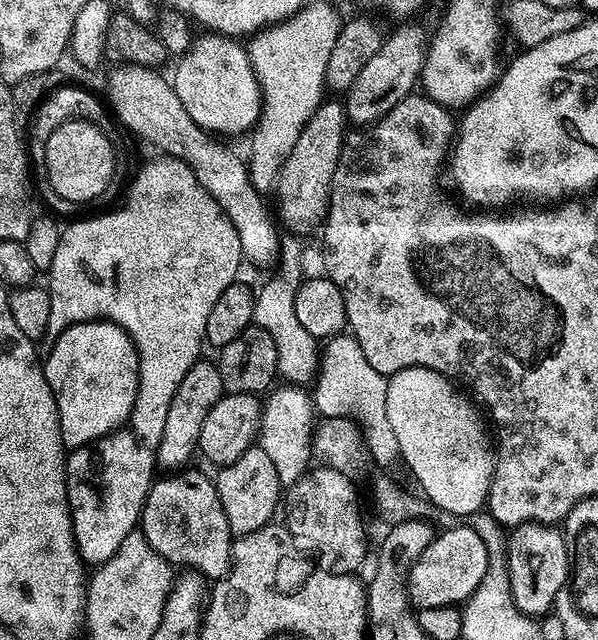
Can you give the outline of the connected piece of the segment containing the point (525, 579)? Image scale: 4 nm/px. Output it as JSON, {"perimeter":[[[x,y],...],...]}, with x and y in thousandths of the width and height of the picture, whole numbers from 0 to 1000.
{"perimeter":[[[881,814],[876,820],[856,822],[849,834],[849,873],[853,917],[866,952],[878,959],[911,961],[926,950],[931,925],[945,919],[952,905],[952,863],[945,853],[945,834],[918,817]]]}

